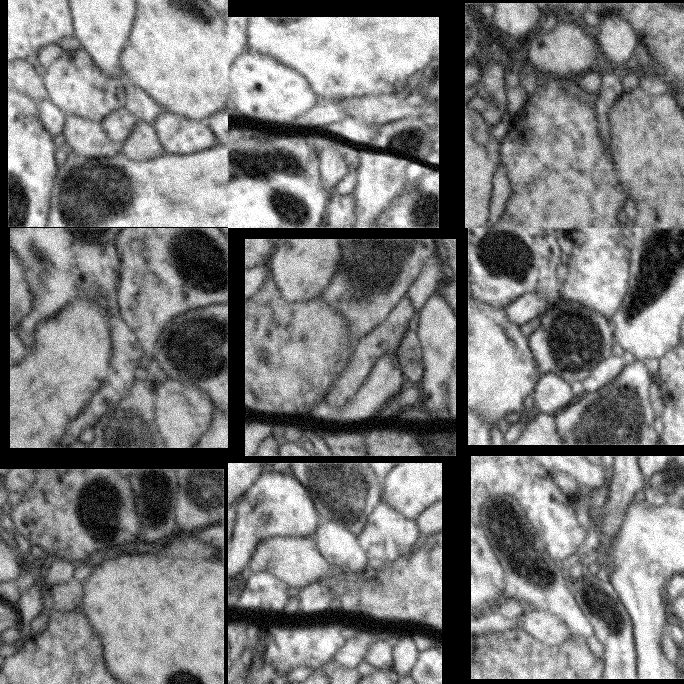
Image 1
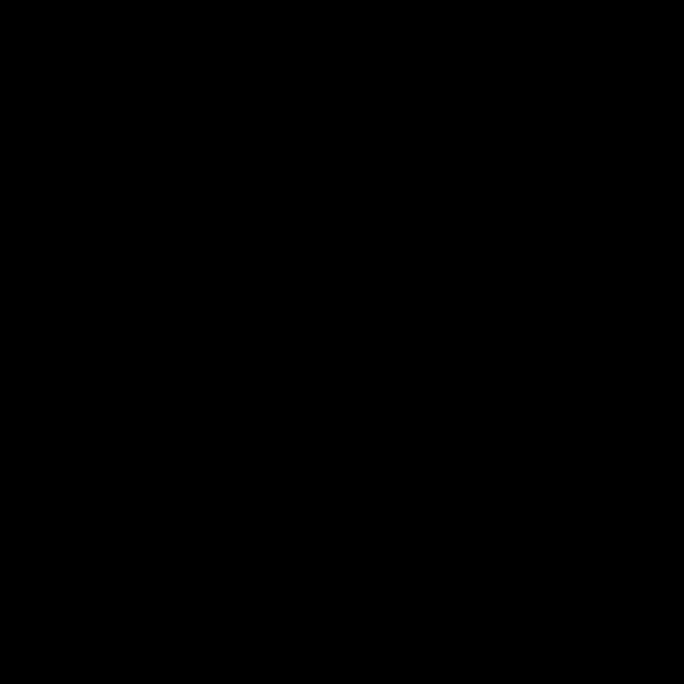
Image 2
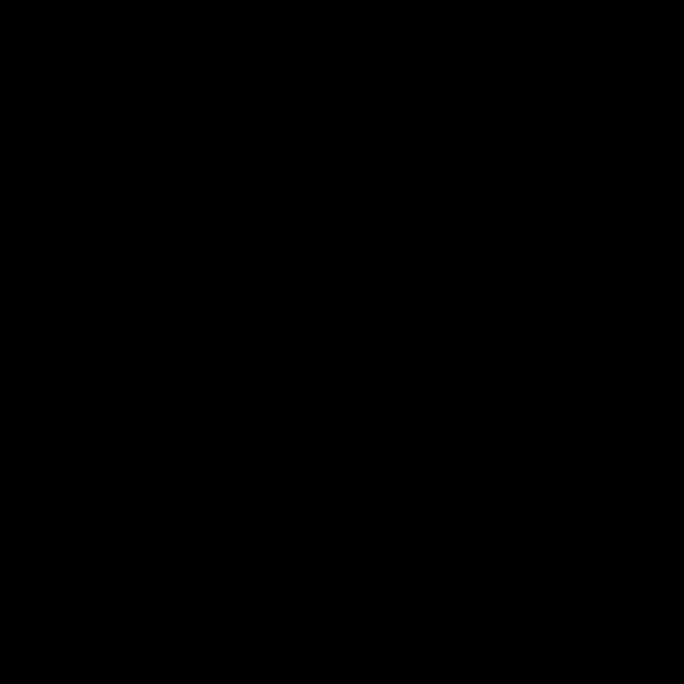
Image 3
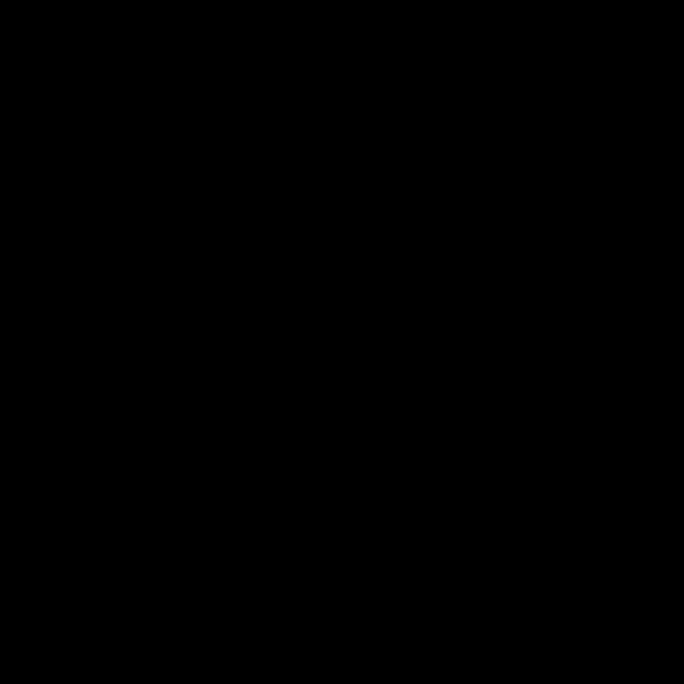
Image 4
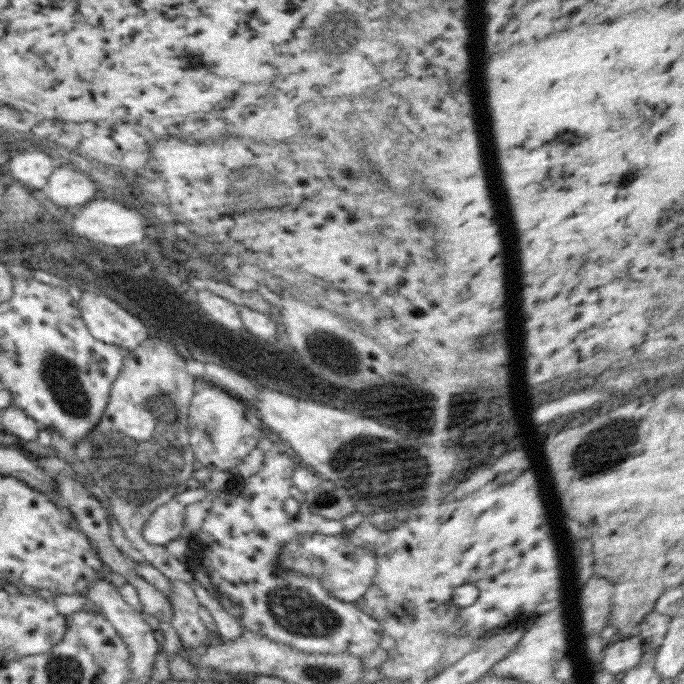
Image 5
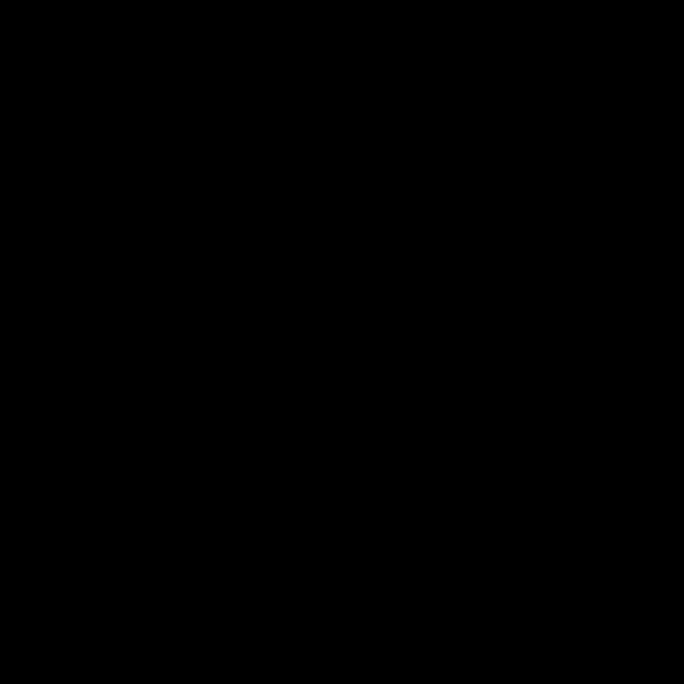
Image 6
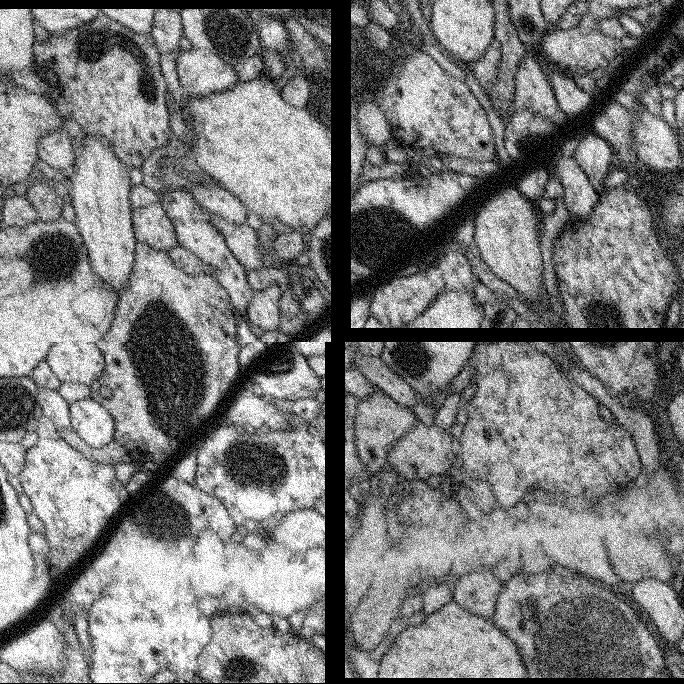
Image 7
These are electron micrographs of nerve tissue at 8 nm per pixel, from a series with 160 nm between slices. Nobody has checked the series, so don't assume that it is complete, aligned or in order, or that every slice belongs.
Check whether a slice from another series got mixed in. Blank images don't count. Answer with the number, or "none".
5

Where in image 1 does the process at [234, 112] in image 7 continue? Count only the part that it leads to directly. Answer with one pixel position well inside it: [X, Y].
[181, 50]

